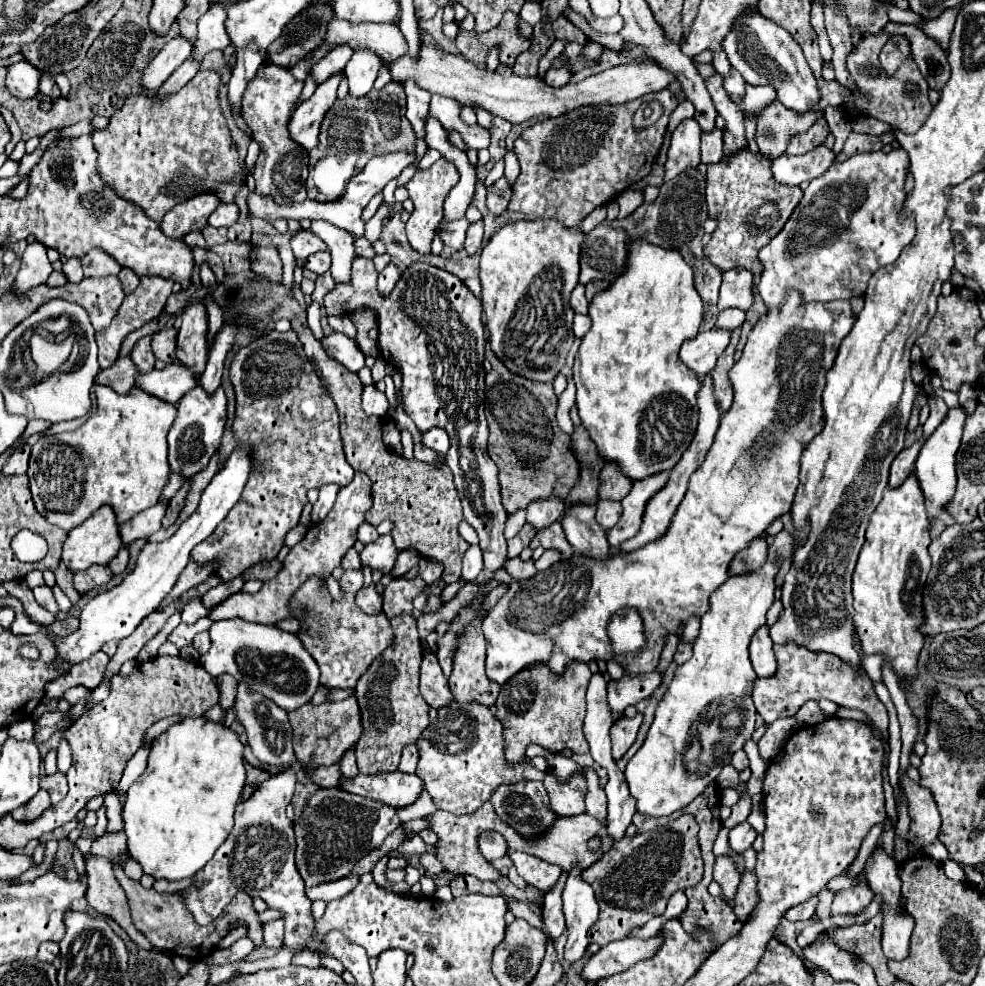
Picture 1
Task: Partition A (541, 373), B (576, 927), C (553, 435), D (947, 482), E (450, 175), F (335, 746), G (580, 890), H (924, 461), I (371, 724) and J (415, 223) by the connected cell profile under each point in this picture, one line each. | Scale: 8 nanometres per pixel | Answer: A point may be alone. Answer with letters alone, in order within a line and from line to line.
A
B G
C
D H
E J
F
I

